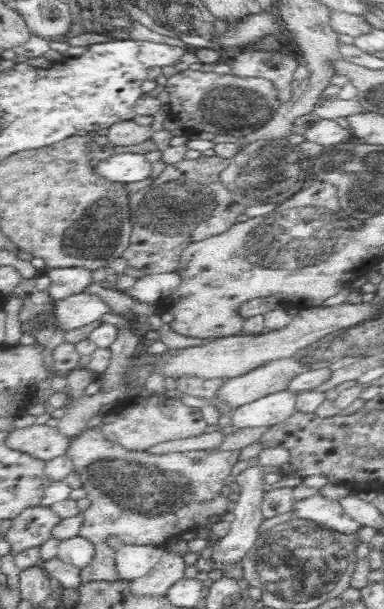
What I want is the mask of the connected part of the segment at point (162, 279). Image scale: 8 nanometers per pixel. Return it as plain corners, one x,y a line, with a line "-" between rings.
174,271
150,274
137,279
135,286
126,294
140,303
156,305
161,298
171,296
181,283
181,277

